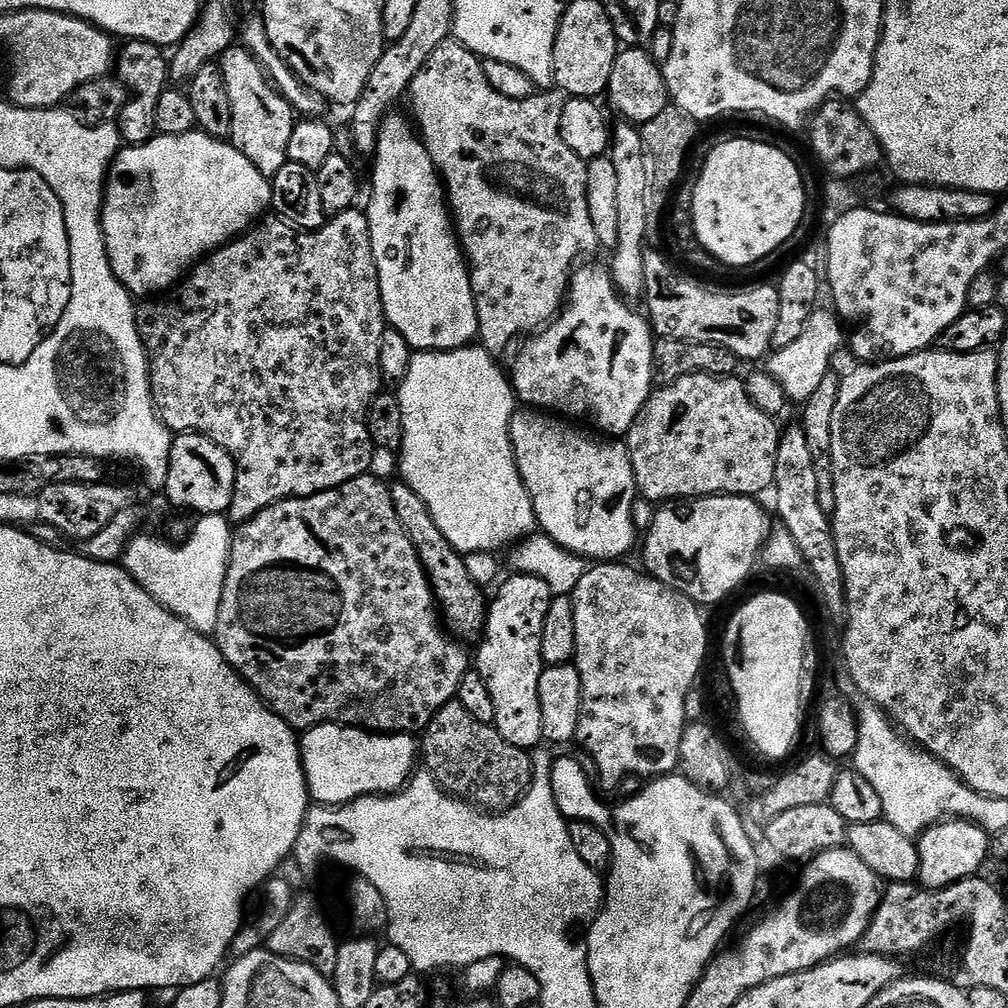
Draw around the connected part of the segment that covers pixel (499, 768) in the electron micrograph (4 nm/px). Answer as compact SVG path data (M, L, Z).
M459 699L451 700L428 723L422 733L422 760L426 763L427 771L440 783L441 788L449 796L455 796L457 800L463 800L488 814L503 814L509 812L520 799L528 793L532 787L532 757L525 749L518 746L510 746L502 734L491 724L478 722L466 711Z

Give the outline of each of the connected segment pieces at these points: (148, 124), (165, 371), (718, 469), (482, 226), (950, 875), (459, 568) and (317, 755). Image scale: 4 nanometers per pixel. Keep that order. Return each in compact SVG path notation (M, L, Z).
M130 40L119 49L114 61L114 72L119 80L128 87L131 99L128 105L121 110L118 119L120 139L125 145L146 144L153 136L157 135L156 123L158 122L158 98L170 87L168 78L167 55L163 56L161 45L151 44L145 40Z
M353 206L345 212L339 212L314 232L293 228L287 220L265 219L249 228L244 235L205 256L171 294L161 295L157 300L145 299L136 309L136 325L152 370L152 401L160 421L174 434L197 432L218 442L218 446L228 451L236 464L236 489L226 513L233 525L245 524L262 510L272 508L283 500L290 500L293 496L313 496L342 486L368 472L374 451L368 429L368 411L374 398L385 387L380 363L386 321L378 266L374 262L374 246L370 238L370 222L367 211L360 209L359 212L358 209Z
M690 374L678 382L657 387L634 426L626 433L632 469L636 475L636 491L653 502L683 502L702 496L759 497L776 482L776 463L781 425L770 414L758 410L746 394L744 380L736 376Z
M449 42L438 46L438 50L434 50L434 54L430 54L426 66L422 66L422 70L418 70L418 78L414 78L410 89L413 112L411 115L414 120L414 115L416 115L417 121L415 120L415 123L418 125L419 135L427 146L430 158L436 163L442 177L448 207L456 226L460 246L464 249L465 257L470 265L474 302L480 323L478 340L493 354L501 354L500 352L506 351L519 336L528 338L547 328L560 315L566 303L574 269L581 261L588 258L583 258L583 256L588 256L592 251L597 251L600 248L598 234L594 234L594 222L590 222L590 206L586 206L587 163L582 158L578 158L578 154L574 154L574 150L570 150L570 146L566 146L566 142L562 138L562 110L565 99L565 93L559 90L548 90L525 100L515 100L514 98L506 98L506 94L498 94L498 90L494 90L494 86L490 86L490 82L486 82L481 57L476 56L465 44L459 42Z
M949 818L932 824L918 837L920 849L920 874L918 884L921 888L942 890L954 882L977 875L980 867L990 860L990 833L975 824L973 820Z
M396 483L391 485L394 510L398 514L398 522L402 522L402 530L406 530L410 542L414 542L414 550L418 550L418 558L432 583L432 594L436 598L443 627L457 641L479 641L484 634L484 623L488 620L489 601L486 599L485 589L476 584L466 570L461 552L450 546L450 542L446 542L446 534L438 530L438 522L434 522L430 510L426 510L426 502L422 502L422 498L418 498L418 494L414 494L408 484Z
M319 724L307 729L299 737L300 757L304 763L304 777L308 783L308 794L320 806L348 804L363 796L395 794L407 785L417 771L418 740L412 734L381 734L362 728L349 728L346 724Z

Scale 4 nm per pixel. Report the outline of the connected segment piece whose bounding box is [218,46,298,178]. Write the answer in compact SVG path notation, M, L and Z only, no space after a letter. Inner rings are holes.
M233 46L225 50L218 60L222 74L226 78L226 90L230 90L230 107L234 110L234 134L231 143L261 172L273 177L289 163L288 147L290 136L298 123L297 113L280 89L272 83L258 58L243 46Z

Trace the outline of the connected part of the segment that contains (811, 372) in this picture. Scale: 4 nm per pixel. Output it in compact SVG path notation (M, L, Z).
M824 306L817 307L812 313L810 322L806 322L806 330L791 346L777 348L767 357L766 370L786 390L789 401L803 402L822 386L822 378L826 378L832 371L832 359L840 347L845 347L846 332L840 329L841 321L835 311L827 312Z

